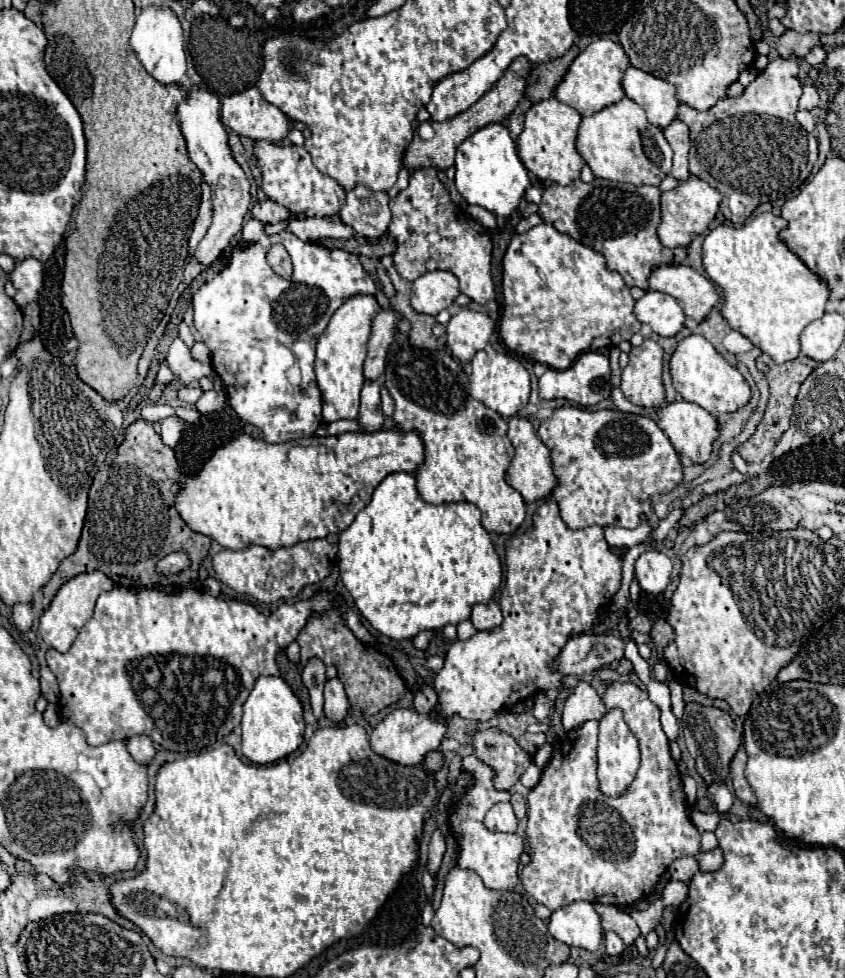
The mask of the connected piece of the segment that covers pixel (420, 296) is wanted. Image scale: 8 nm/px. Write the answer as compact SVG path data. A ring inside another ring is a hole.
M431 271L411 285L411 305L425 315L437 315L459 297L459 281L449 271Z

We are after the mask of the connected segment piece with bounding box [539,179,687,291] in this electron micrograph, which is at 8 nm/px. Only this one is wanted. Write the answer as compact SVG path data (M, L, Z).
M577 179L567 187L549 183L539 203L539 217L543 223L553 225L557 231L601 253L607 267L619 273L627 287L649 291L649 275L657 267L681 265L687 261L687 251L683 247L667 249L657 237L657 227L661 223L659 197L659 187L635 187L607 179L595 179L593 183Z

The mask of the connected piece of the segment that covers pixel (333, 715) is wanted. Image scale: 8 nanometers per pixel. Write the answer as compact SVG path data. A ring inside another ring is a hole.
M327 679L325 683L325 717L339 723L349 711L347 695L339 679Z

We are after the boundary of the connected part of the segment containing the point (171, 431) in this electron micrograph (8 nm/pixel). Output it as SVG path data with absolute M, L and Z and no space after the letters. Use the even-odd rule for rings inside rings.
M177 415L165 417L161 421L161 439L163 439L163 443L169 445L169 447L177 447L181 437L183 437L185 427L187 427L187 421L183 421L181 417L177 417Z

